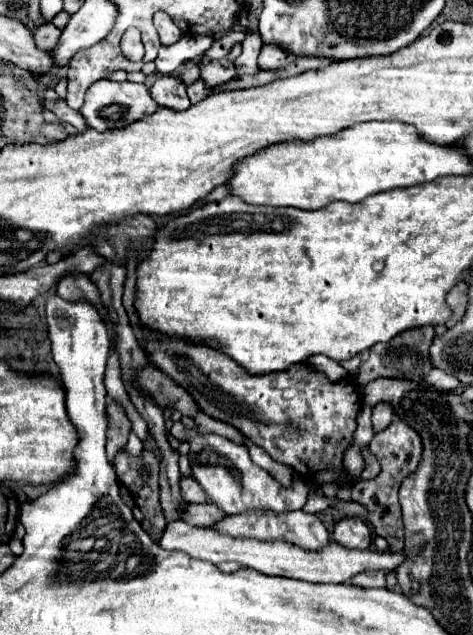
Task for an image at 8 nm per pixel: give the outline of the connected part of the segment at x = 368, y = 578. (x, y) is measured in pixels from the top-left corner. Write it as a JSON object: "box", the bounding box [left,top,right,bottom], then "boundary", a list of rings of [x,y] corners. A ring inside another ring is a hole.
{"box":[350,571,386,587],"boundary":[[[366,571],[366,573],[354,575],[350,579],[350,583],[358,585],[358,587],[386,587],[386,573],[382,573],[382,571]]]}

